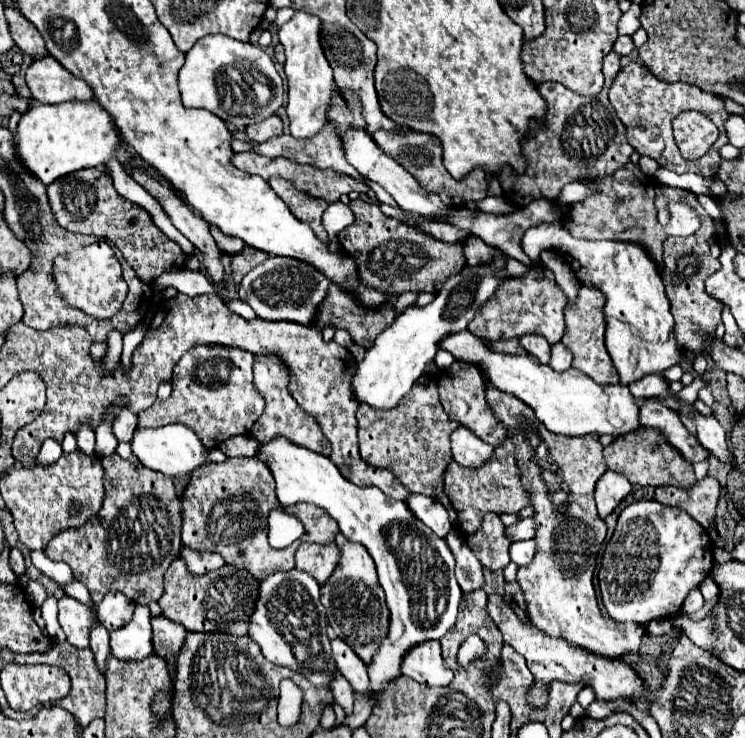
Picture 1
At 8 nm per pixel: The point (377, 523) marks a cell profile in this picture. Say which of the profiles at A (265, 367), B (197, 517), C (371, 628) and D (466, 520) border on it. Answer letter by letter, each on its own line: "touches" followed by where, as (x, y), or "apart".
A: touches (296, 444)
B: touches (296, 502)
C: touches (379, 584)
D: apart

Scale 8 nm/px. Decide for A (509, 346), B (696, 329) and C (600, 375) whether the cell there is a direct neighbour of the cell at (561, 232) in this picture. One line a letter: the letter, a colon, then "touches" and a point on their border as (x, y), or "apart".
A: apart
B: touches (671, 313)
C: touches (604, 328)

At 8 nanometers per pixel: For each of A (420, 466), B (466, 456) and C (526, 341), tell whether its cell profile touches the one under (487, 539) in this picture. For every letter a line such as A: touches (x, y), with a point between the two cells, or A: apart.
A: apart
B: apart
C: apart

